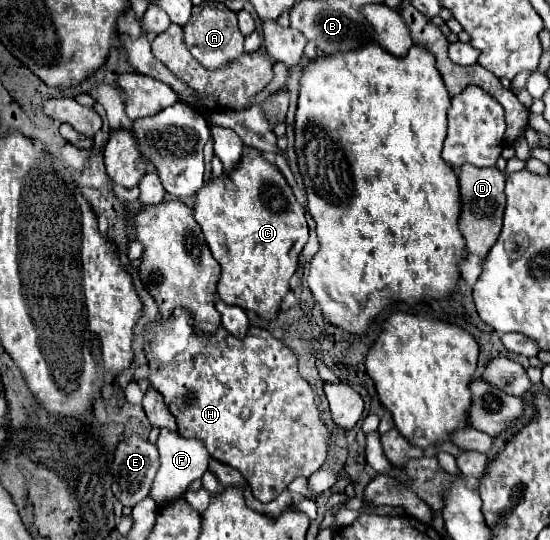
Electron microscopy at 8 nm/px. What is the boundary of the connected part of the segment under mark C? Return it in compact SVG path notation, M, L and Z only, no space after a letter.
M247 148L243 152L241 162L231 174L211 178L209 184L205 184L197 192L195 220L203 230L211 254L221 264L221 278L217 286L219 298L225 304L239 306L243 310L253 310L263 320L273 320L279 312L283 298L289 292L289 278L295 274L297 258L309 238L303 208L295 200L283 174L275 166L271 166L257 150Z

